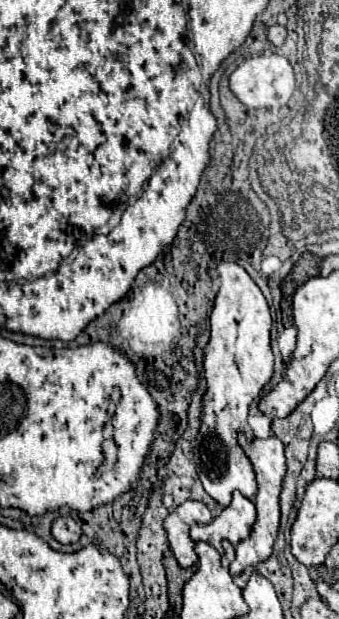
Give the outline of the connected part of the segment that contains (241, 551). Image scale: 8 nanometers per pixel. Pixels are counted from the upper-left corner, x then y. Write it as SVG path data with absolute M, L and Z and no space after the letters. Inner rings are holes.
M267 437L267 439L253 439L243 443L243 451L249 457L249 461L255 467L257 475L257 493L255 493L255 507L257 507L257 519L253 525L253 531L249 539L243 539L235 547L235 559L229 565L231 575L239 575L245 567L255 565L261 559L267 559L273 551L273 543L277 537L277 527L279 527L279 491L281 491L281 481L285 477L285 455L283 455L283 443L277 437Z

